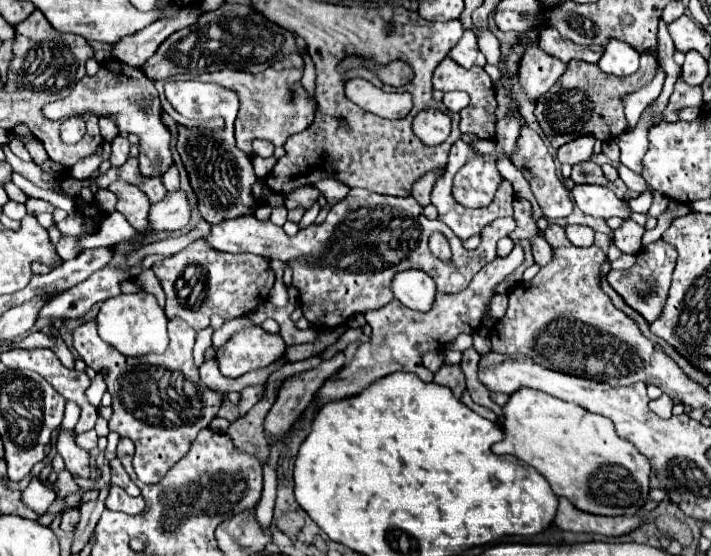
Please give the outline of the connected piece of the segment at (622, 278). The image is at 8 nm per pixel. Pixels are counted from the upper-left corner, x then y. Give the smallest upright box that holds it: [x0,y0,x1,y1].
[607,239,677,325]

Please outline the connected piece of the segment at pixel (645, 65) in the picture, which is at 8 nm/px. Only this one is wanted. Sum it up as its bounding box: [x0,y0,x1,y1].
[535,53,657,149]

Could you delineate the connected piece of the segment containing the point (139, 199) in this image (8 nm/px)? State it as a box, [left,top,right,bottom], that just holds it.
[107,181,151,231]

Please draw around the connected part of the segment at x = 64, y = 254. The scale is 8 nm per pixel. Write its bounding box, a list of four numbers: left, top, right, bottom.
[57,235,83,261]

